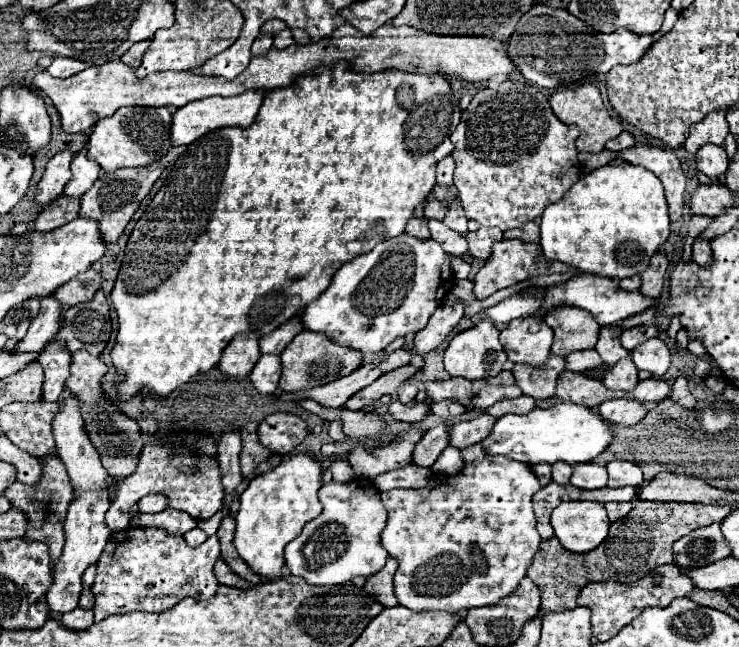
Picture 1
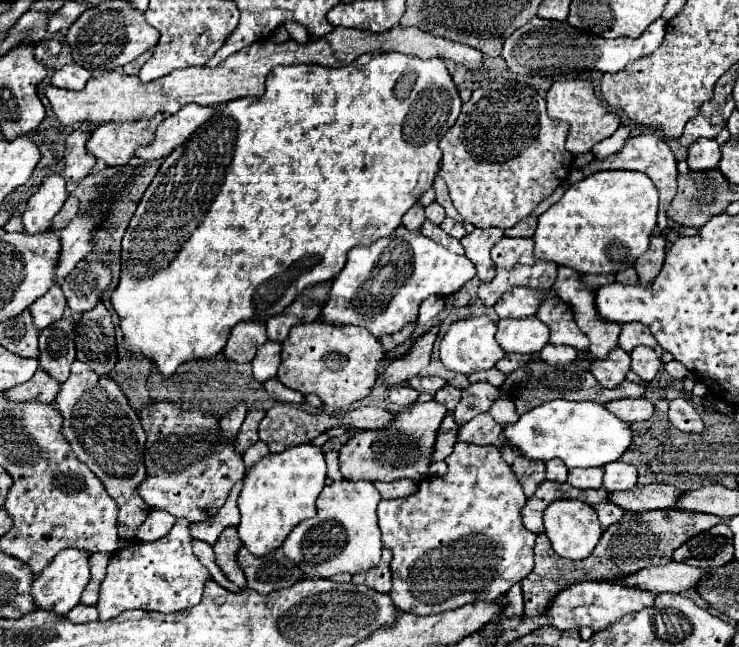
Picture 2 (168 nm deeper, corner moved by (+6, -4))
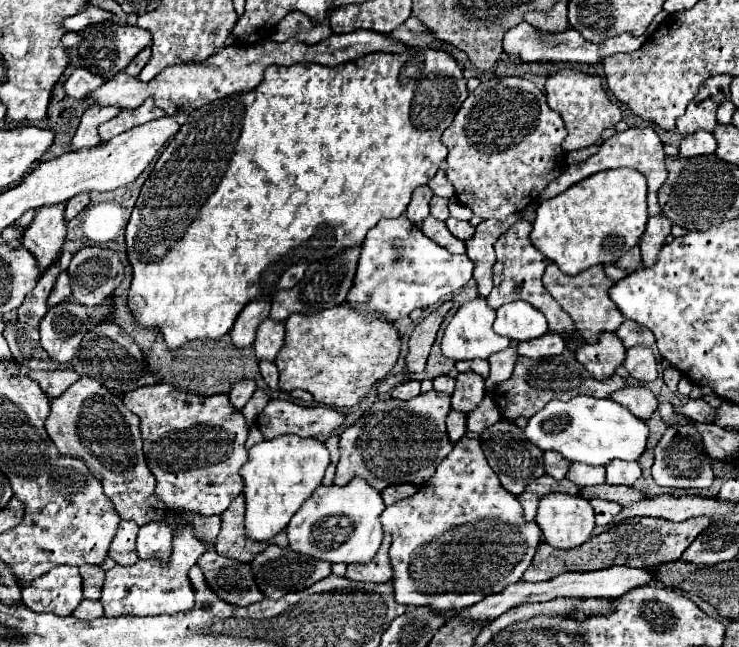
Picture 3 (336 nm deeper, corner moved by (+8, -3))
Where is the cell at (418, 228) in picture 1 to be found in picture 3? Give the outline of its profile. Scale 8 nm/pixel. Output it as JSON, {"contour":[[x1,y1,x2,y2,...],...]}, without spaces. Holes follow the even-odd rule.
{"contour":[[429,185,419,187,419,189,413,193,413,199,411,199,405,215,407,215,413,223,421,225,421,221,429,215,429,201,431,201,431,197,433,197,433,191,429,189]]}

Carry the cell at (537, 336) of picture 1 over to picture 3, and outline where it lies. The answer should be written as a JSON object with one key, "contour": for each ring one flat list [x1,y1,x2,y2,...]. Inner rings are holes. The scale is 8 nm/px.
{"contour":[[511,301,497,309,495,333,505,335,515,343,541,337,547,331,545,315,527,301]]}

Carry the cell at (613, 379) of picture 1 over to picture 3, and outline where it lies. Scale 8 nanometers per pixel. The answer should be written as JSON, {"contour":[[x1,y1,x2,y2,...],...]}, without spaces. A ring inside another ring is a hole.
{"contour":[[601,333,597,343,581,345,575,351,575,359,595,379,607,379,625,359,625,347,615,333]]}

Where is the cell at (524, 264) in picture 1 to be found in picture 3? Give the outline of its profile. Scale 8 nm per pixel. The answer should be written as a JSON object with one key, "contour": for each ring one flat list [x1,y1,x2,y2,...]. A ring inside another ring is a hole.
{"contour":[[521,219,515,225,511,225,507,229,507,233,503,233,497,239,497,243,495,243,497,261,495,261,495,267,493,267,493,283,495,283,495,287,493,287,491,295,487,297,487,303,489,303,489,307,499,309,501,305,505,305,509,301,523,299,523,301,531,303,533,307,537,307,547,317,551,333,571,333,575,329,571,317,561,309,561,305,547,293,547,289,541,283,543,271,547,267,547,259,545,259,545,255,541,255,533,247,533,243,529,239,529,233,531,233,531,223]]}

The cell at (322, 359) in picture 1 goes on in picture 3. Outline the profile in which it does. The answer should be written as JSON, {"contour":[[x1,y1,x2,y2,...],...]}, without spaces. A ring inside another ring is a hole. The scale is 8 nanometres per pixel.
{"contour":[[347,303,329,307,327,311,317,311,313,315,289,315,285,321,285,345,275,359,275,365,279,367,279,389,305,389,315,397,317,403,331,407,353,407,377,381,387,377,399,359,399,349,401,339,393,323,385,321,383,315,361,315]]}

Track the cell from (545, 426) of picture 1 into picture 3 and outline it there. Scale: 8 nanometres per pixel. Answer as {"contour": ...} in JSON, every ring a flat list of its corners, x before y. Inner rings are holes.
{"contour":[[587,395,573,397,571,401,549,401,525,427,527,439,541,451,559,451,569,461,589,465,607,465,613,459,637,461,647,445,649,427,637,419,629,409,611,399,595,399]]}

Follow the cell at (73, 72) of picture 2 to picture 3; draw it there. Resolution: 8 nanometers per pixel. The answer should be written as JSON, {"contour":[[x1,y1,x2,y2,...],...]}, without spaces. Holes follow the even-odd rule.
{"contour":[[77,69,67,81,65,81,65,93,73,99,85,99,85,95,91,95,93,89,101,87,103,79,93,75,89,69]]}

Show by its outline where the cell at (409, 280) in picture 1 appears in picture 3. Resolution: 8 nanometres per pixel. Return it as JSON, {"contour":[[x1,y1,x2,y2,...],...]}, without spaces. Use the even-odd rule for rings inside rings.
{"contour":[[399,215,397,219,381,219,363,241,357,275,347,295,347,303,361,313,379,311,385,319,397,321,417,307,425,309,445,295,453,295,467,285,471,275,473,261,465,253,451,255,447,249,425,237,405,215]]}

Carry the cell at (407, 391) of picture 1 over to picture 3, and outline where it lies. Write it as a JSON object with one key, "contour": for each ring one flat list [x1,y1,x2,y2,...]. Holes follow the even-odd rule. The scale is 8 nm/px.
{"contour":[[407,381,407,383,397,385,391,391,391,397,395,397,395,399,411,399,411,397,417,397,419,393,421,393,419,391,419,381]]}

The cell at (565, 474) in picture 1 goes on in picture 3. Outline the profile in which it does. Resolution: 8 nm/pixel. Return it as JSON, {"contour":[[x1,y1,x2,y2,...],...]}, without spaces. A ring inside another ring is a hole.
{"contour":[[547,451,543,455,543,459,545,459,545,473,551,475,553,479,563,479,565,473,567,473,567,469,569,469,569,465,571,465,569,459,565,459,557,451]]}

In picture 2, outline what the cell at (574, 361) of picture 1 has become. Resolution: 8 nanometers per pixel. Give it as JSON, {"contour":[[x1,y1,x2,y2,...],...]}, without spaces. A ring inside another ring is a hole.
{"contour":[[547,344,541,352,539,352,539,358,545,360,547,364,551,366,559,366,559,364,569,364,573,362,577,356,577,350,571,348,571,346,551,346]]}

